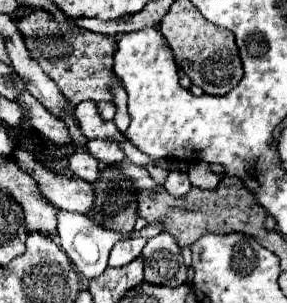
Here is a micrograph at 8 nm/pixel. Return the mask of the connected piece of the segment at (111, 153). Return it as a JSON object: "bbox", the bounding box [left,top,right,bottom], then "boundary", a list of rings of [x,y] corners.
{"bbox":[87,139,125,165],"boundary":[[[91,139],[87,145],[87,153],[91,153],[101,165],[119,163],[125,159],[125,153],[121,153],[121,147],[113,139]]]}

